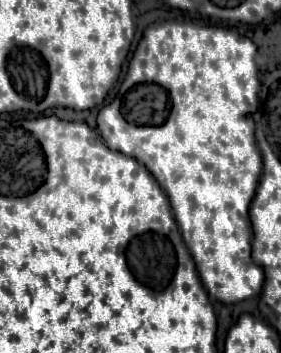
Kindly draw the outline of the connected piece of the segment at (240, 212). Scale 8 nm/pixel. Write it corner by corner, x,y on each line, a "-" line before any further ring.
190,19
149,25
115,99
97,117
97,131
107,147
143,163
165,189
203,287
209,297
223,303
249,299
259,295
263,287
263,271
251,259
251,227
247,221
249,203
263,167
253,135
253,114
260,104
255,53
257,47
249,37
228,27

